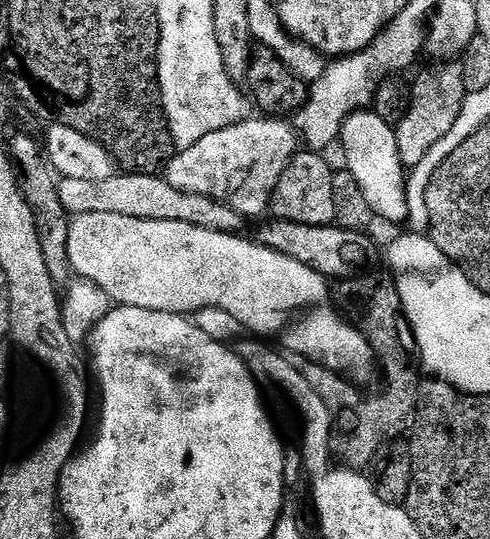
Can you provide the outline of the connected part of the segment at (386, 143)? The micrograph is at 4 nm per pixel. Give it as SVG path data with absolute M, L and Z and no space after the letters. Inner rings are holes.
M371 109L357 110L340 129L339 145L344 145L346 169L358 180L362 196L377 219L405 223L408 218L408 187L406 168L401 165L393 123L382 120Z

